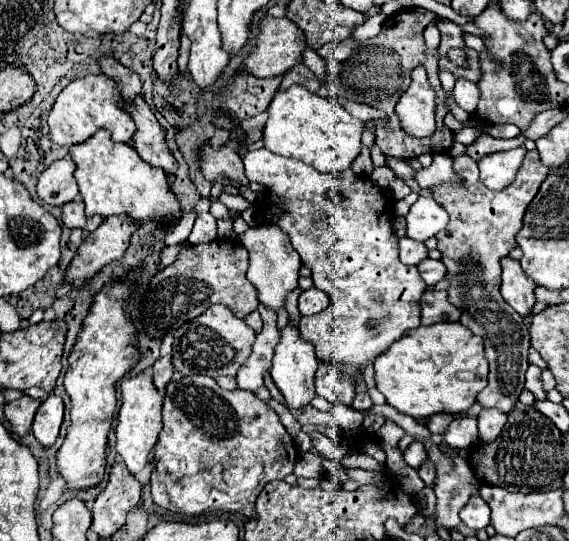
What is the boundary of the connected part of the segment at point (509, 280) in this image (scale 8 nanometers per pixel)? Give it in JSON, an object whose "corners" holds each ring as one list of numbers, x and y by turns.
{"corners":[[505,256,501,260,501,266,503,266,501,296,521,316,529,314,529,310,535,304,535,294,533,294,535,284,523,274,523,268,521,268,521,264,517,260]]}

